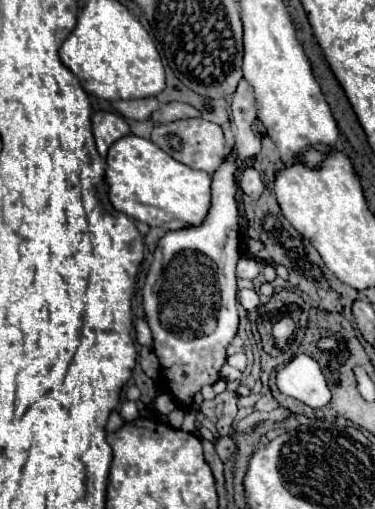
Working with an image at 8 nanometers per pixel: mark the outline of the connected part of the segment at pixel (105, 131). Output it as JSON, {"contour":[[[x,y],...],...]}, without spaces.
{"contour":[[[103,110],[93,114],[93,136],[97,142],[97,150],[103,158],[107,154],[109,146],[125,134],[129,134],[129,126],[123,116],[119,116],[115,112],[103,112]]]}

